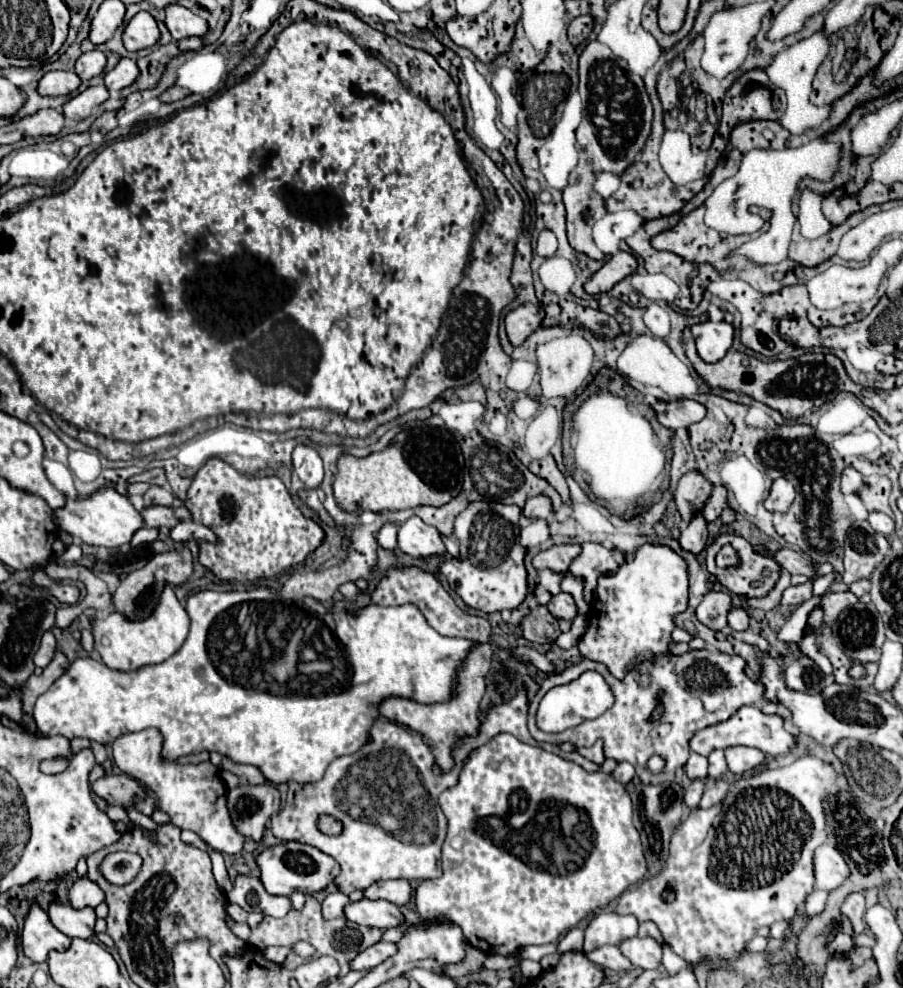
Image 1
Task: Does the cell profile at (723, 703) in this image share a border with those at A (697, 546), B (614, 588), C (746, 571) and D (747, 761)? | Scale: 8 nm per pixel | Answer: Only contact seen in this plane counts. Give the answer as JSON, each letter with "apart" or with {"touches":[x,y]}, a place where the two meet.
{"A":"apart","B":{"touches":[628,671]},"C":"apart","D":"apart"}

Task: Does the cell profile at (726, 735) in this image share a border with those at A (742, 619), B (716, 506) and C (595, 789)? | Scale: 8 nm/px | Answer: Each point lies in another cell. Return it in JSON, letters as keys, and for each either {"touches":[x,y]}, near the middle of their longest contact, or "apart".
{"A":"apart","B":"apart","C":"apart"}

